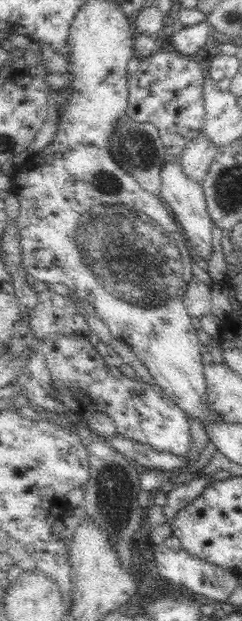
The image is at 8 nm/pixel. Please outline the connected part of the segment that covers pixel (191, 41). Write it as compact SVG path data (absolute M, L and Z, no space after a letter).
M200 22L193 26L183 26L177 32L168 31L170 40L176 52L190 56L198 53L211 41L211 25L207 22Z

